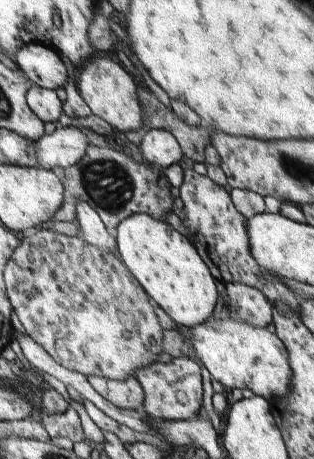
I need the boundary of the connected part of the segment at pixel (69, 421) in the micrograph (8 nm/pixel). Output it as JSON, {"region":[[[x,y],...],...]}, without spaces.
{"region":[[[42,407],[41,415],[38,417],[42,419],[40,423],[47,429],[51,439],[54,439],[54,437],[66,437],[72,443],[85,441],[80,419],[74,408],[69,407],[60,413],[47,413]]]}

